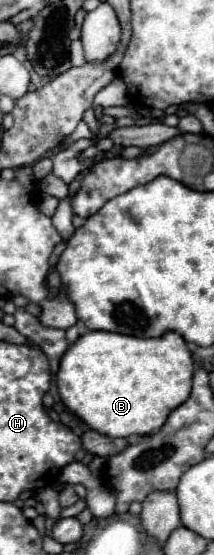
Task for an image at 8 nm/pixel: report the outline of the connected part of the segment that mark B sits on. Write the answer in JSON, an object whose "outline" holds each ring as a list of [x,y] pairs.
{"outline":[[[88,332],[60,358],[56,384],[62,402],[92,430],[110,438],[154,434],[170,410],[190,396],[194,360],[178,332],[160,338],[138,338],[118,332]]]}

